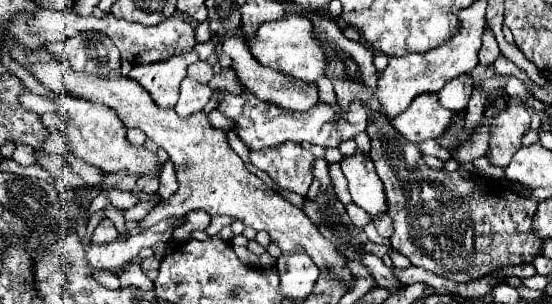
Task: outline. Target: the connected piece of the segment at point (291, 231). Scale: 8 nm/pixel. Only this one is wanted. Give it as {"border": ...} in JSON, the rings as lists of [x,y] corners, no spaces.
{"border":[[[53,60],[47,64],[35,64],[33,74],[49,90],[83,96],[87,100],[111,106],[127,128],[141,128],[149,140],[167,150],[169,158],[177,168],[179,190],[169,200],[159,202],[143,220],[139,220],[141,230],[151,228],[161,220],[181,218],[183,214],[201,208],[211,216],[225,214],[241,220],[243,224],[255,230],[267,230],[271,240],[277,242],[283,252],[289,252],[295,246],[303,246],[319,268],[333,268],[335,278],[353,282],[351,272],[345,268],[345,256],[337,252],[337,248],[319,232],[319,228],[307,218],[307,214],[303,214],[301,208],[287,202],[279,192],[273,192],[261,178],[247,170],[245,162],[229,146],[227,132],[213,128],[205,112],[197,112],[191,118],[179,118],[175,114],[175,108],[163,110],[155,106],[143,86],[115,72],[109,74],[109,78],[85,76],[81,72],[71,70],[69,62]]]}

